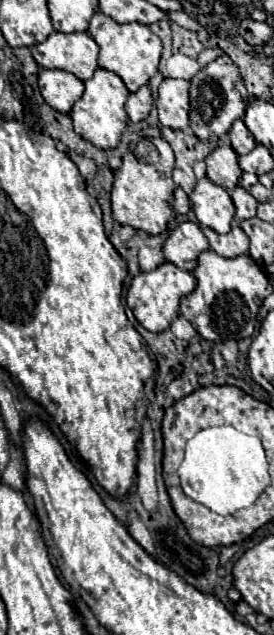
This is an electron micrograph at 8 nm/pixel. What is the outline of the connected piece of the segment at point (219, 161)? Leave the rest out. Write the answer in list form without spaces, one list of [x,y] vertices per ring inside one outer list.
[[[216,146],[206,156],[204,162],[206,162],[206,174],[214,184],[226,190],[238,186],[242,170],[238,168],[238,154],[230,146]]]

